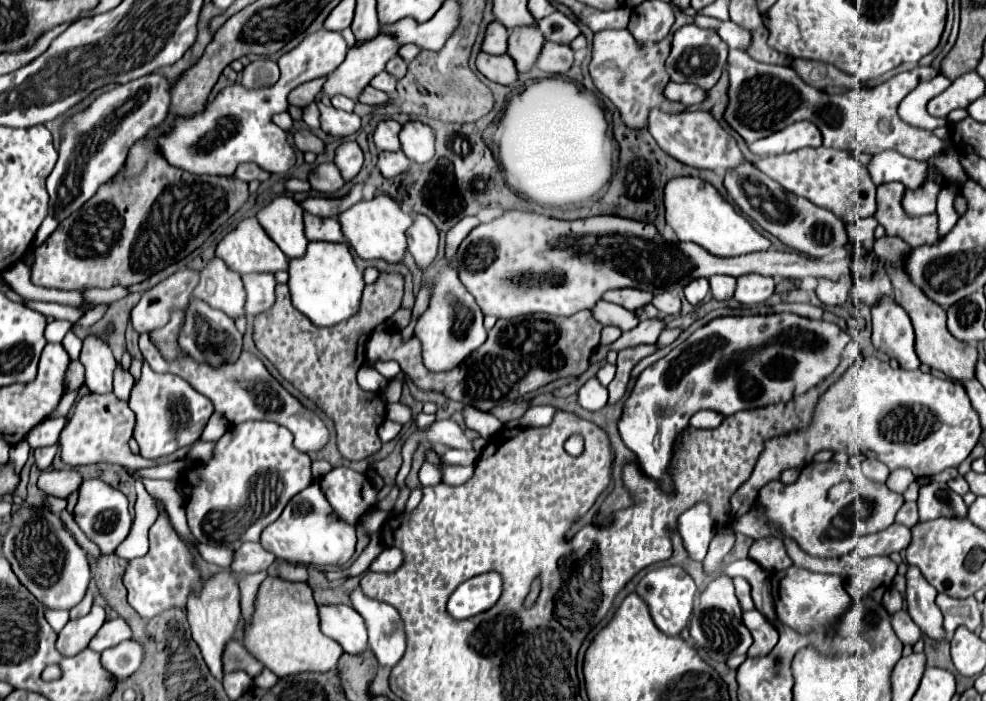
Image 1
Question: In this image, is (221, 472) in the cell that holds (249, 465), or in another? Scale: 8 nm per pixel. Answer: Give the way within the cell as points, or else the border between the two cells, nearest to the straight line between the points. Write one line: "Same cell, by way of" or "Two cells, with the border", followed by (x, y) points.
Same cell, by way of (234, 467)

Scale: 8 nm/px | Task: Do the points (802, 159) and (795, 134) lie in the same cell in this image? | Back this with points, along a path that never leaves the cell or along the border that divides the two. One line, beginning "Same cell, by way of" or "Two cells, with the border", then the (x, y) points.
Two cells, with the border (759, 158), (796, 152), (797, 150), (808, 147), (818, 148), (819, 146), (823, 145)

